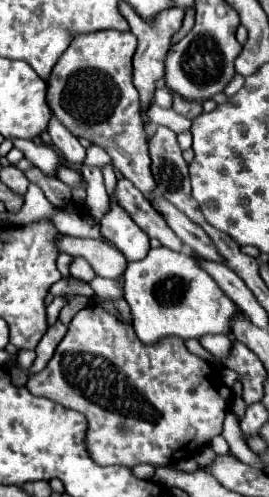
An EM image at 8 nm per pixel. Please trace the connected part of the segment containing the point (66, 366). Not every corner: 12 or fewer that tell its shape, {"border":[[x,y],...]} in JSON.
{"border":[[79,310],[27,388],[87,416],[101,464],[167,466],[231,388],[181,338]]}

